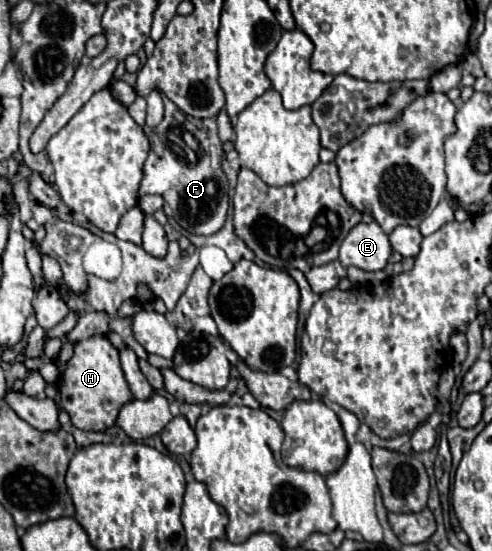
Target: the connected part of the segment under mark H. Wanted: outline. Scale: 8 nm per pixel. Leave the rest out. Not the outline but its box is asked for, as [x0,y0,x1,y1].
[56,334,132,430]

